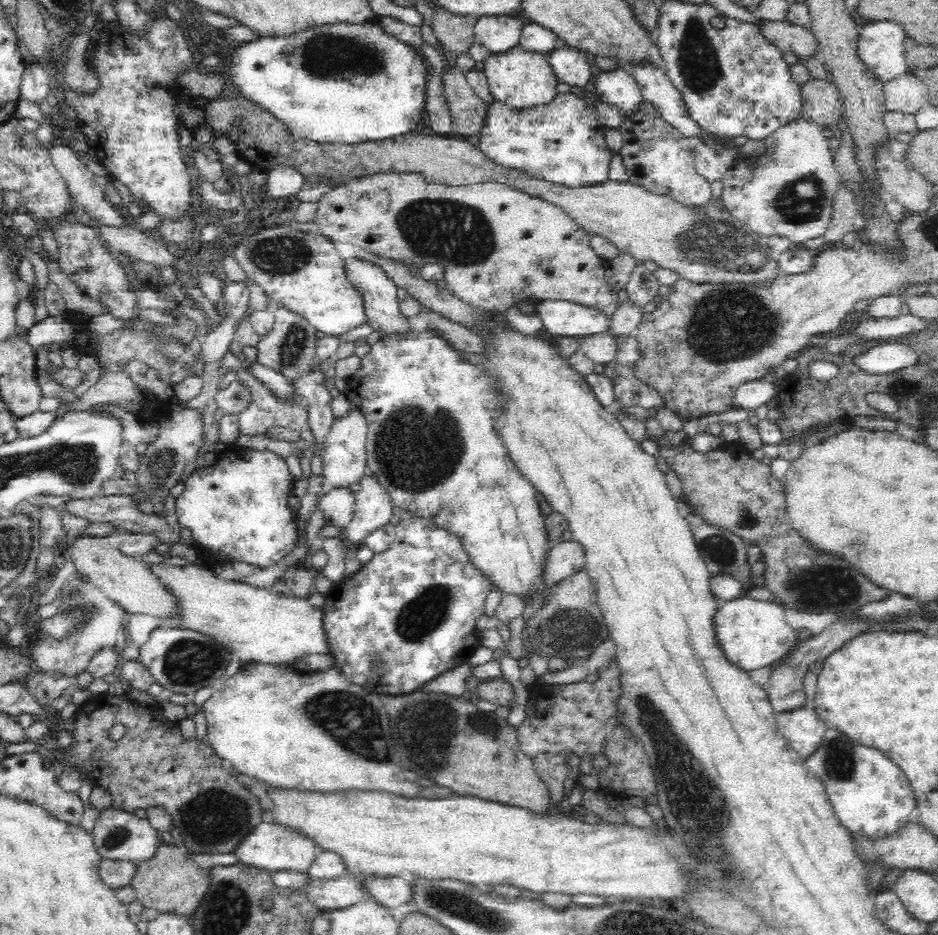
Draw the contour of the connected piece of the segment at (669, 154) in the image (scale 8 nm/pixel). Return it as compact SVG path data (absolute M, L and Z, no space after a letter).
M643 101L630 116L624 117L618 133L622 135L623 145L620 152L628 180L648 192L669 196L686 206L704 206L714 201L710 183L696 170L692 156L693 141L686 138L667 120L656 116L652 103Z

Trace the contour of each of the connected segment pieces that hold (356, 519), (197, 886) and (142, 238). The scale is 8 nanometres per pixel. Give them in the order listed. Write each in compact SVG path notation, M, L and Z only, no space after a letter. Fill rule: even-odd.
M364 476L359 483L360 490L355 493L354 514L344 530L343 538L347 540L347 543L361 547L371 532L396 519L392 513L394 504L390 495L382 488L382 485L374 476Z
M161 843L154 856L137 867L131 887L144 908L155 908L158 913L176 913L188 918L199 907L210 886L209 870L204 870L186 854L181 846Z
M98 226L98 234L107 242L113 252L132 255L136 260L152 263L157 268L174 268L179 256L177 251L170 251L170 246L158 244L151 233L139 228L110 228Z

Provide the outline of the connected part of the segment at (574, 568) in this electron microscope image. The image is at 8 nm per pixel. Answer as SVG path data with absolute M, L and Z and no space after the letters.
M560 540L551 545L541 563L539 590L549 590L557 582L585 570L584 555L582 547L574 540Z

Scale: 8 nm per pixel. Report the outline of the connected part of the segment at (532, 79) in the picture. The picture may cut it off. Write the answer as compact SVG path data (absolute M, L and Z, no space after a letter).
M516 46L509 52L491 54L484 60L483 67L488 86L495 101L516 110L534 108L552 102L556 98L558 77L548 61L548 53L527 51Z

